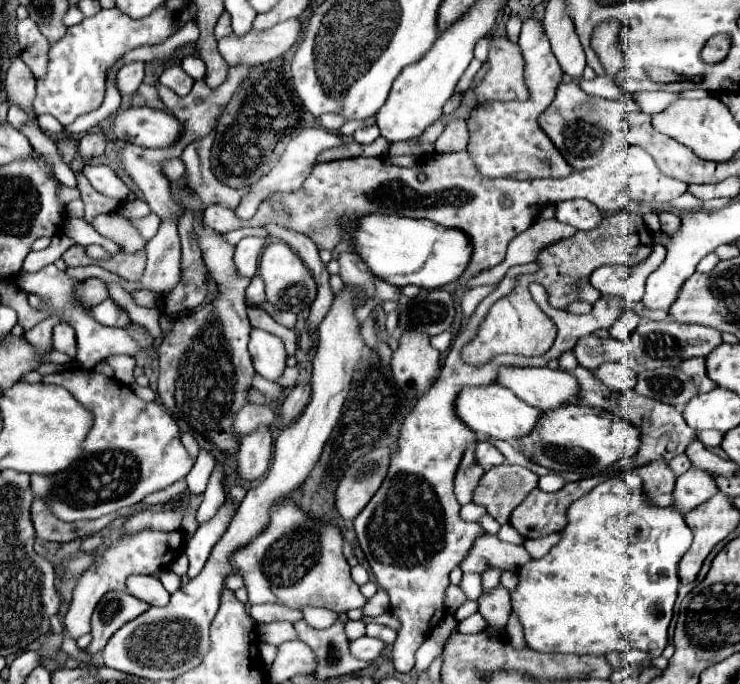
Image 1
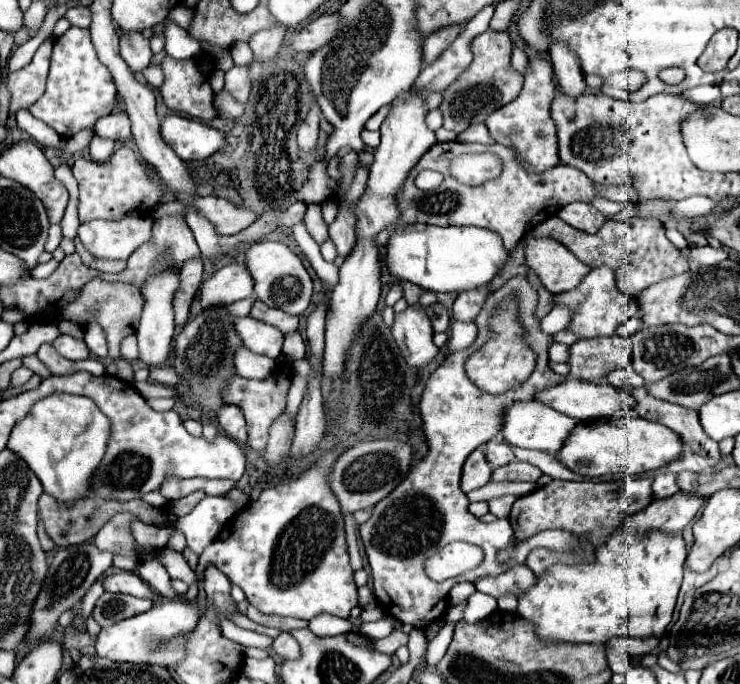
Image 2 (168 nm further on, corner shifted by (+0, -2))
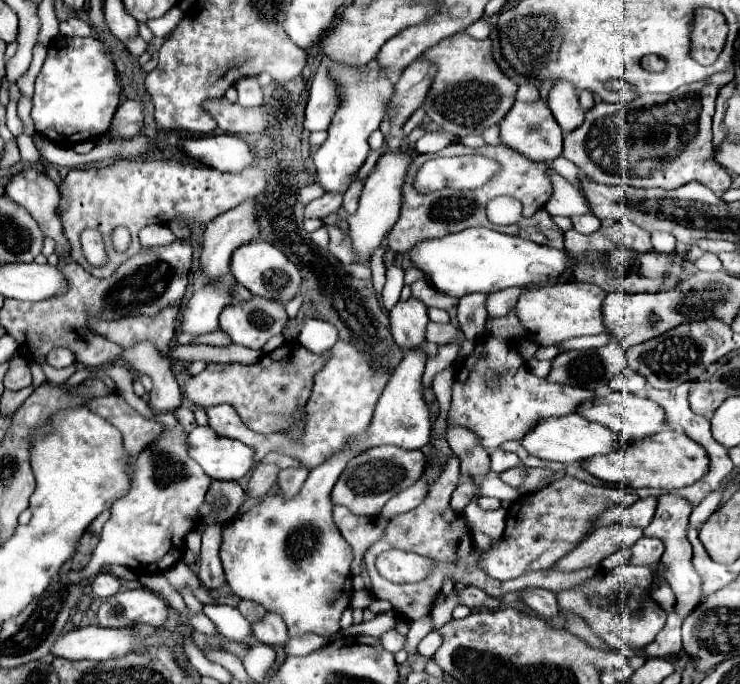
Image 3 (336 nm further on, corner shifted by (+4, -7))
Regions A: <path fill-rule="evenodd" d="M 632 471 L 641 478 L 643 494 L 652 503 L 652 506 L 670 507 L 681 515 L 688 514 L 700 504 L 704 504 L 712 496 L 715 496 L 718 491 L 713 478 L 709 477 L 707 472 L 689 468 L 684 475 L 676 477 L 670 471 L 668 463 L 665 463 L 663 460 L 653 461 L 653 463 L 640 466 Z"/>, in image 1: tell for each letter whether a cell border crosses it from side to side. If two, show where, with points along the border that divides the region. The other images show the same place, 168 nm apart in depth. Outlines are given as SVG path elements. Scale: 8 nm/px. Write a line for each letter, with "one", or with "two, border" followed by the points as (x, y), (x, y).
A: two, border (676, 477), (672, 487), (672, 502), (670, 506)

